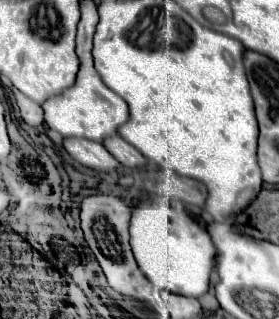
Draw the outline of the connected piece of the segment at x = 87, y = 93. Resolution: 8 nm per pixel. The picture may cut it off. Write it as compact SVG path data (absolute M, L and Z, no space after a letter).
M80 58L82 66L78 72L78 80L72 88L66 88L64 92L48 98L44 108L44 120L50 130L60 132L62 136L76 136L76 138L88 138L96 142L104 142L106 138L118 134L118 128L128 120L128 104L112 92L96 74L92 66L92 58Z

